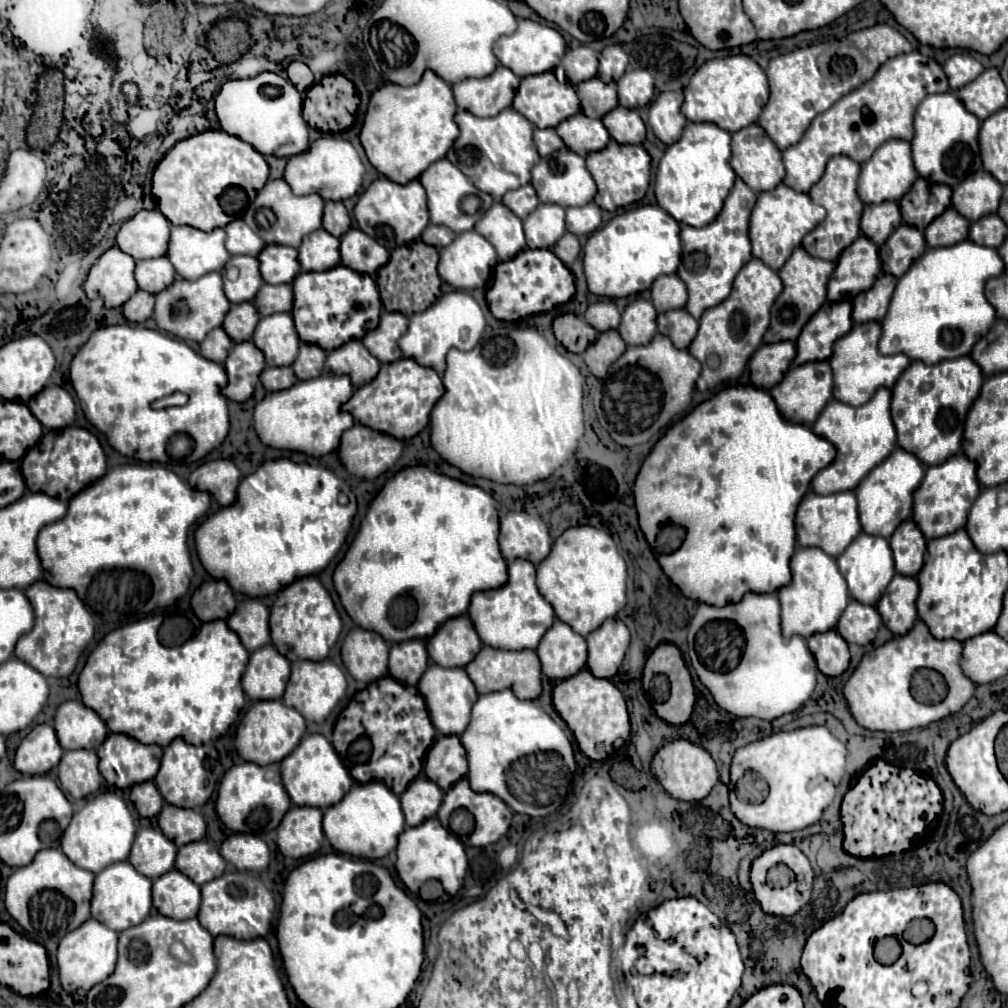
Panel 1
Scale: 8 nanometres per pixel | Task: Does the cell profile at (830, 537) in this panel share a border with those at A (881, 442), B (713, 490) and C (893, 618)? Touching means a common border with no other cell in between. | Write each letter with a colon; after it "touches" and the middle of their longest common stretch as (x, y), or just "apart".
A: touches (831, 492)
B: touches (794, 517)
C: apart

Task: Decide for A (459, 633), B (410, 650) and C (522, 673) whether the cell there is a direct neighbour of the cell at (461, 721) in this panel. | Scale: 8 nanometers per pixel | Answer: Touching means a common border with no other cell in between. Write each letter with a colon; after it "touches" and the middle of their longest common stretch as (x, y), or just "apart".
A: touches (446, 667)
B: touches (422, 674)
C: touches (472, 680)

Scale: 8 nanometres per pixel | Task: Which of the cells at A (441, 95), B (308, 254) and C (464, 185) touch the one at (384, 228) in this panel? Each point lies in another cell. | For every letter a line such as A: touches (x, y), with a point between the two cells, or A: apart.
A: touches (397, 182)
B: apart
C: touches (426, 199)

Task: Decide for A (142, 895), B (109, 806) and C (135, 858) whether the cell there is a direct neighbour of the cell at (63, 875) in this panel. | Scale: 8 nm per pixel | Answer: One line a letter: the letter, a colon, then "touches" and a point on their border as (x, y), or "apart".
A: touches (92, 895)
B: touches (75, 863)
C: apart

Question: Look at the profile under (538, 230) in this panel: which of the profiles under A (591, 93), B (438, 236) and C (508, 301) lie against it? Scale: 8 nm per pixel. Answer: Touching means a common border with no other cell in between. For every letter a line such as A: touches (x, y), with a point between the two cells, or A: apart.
A: apart
B: apart
C: touches (538, 248)

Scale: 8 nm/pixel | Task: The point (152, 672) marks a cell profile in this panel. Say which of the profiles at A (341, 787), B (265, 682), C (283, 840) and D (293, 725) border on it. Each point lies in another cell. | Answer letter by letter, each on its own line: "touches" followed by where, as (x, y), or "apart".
A: apart
B: touches (241, 678)
C: apart
D: touches (240, 715)

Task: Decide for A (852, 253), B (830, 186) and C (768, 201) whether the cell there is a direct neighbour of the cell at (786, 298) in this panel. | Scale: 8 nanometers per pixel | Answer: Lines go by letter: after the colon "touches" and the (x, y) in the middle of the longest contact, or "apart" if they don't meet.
A: touches (828, 281)
B: touches (815, 257)
C: touches (787, 258)

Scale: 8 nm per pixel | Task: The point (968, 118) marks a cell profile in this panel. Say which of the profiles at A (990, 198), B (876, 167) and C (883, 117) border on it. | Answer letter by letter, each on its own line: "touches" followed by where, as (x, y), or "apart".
A: touches (967, 176)
B: touches (912, 159)
C: touches (917, 107)

